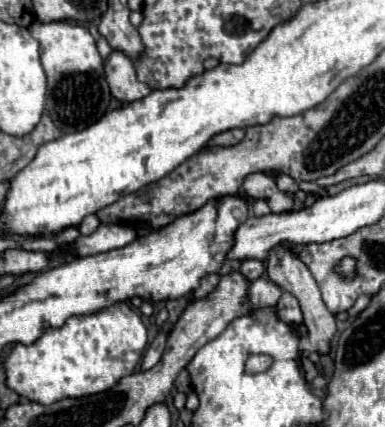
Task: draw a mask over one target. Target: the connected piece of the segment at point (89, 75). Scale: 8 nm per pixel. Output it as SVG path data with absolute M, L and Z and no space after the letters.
M34 20L28 30L42 48L42 66L48 78L46 112L50 114L54 124L64 134L68 134L84 130L86 126L100 120L108 112L110 90L104 78L96 40L88 32L88 28L68 20L56 20L48 24L40 24L40 20Z

